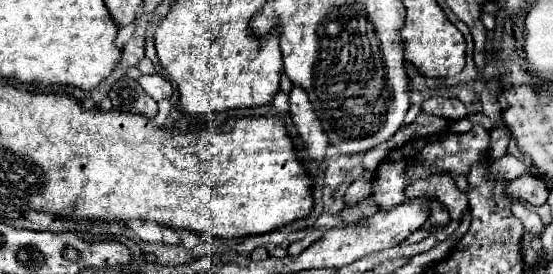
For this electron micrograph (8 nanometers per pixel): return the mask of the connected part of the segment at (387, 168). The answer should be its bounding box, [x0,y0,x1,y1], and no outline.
[371,126,489,210]

